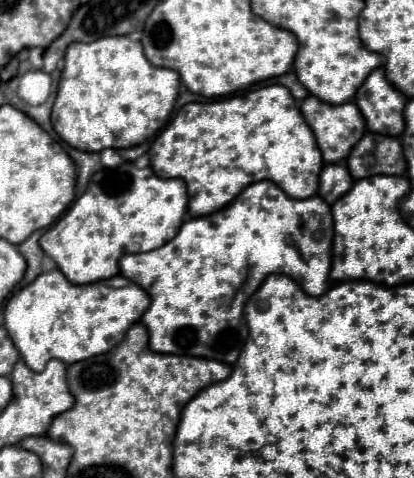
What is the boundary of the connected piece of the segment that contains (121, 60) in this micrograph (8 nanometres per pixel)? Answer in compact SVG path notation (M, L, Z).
M127 35L101 37L93 43L71 43L65 53L65 69L61 73L51 121L57 135L65 143L81 151L103 151L107 147L123 149L141 145L169 123L179 87L181 79L177 71L153 67L143 53L141 41L131 41Z

